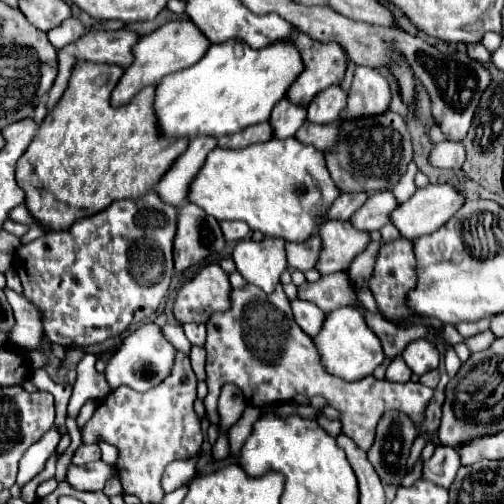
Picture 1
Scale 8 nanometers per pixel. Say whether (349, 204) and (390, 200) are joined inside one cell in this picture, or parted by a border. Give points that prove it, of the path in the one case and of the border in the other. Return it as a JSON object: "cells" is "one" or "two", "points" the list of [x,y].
{"cells":"two","points":[[351,220],[351,216],[355,215],[356,211],[359,211],[360,207],[364,206],[364,203],[367,203],[369,194]]}

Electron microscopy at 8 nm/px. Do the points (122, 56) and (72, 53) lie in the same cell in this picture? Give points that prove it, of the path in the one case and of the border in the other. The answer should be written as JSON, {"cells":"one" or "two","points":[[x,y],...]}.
{"cells":"one","points":[[97,56]]}

